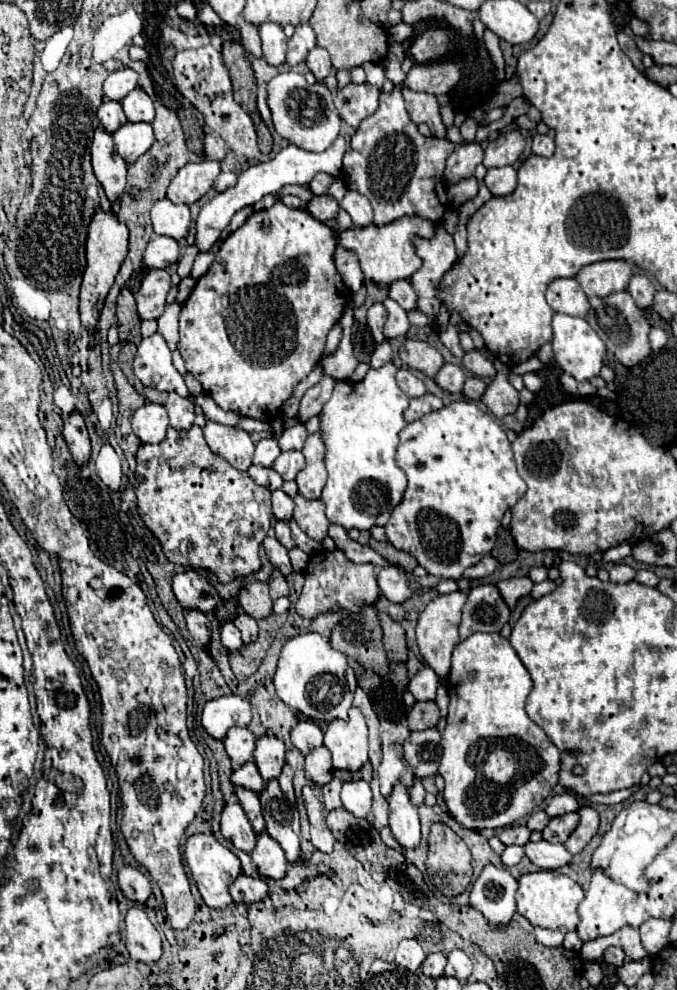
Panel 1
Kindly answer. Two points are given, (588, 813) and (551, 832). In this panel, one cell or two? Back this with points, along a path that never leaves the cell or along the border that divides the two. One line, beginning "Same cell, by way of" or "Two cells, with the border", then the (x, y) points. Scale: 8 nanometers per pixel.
Two cells, with the border (564, 844), (568, 840), (568, 837), (574, 832), (574, 829), (576, 829), (576, 827), (578, 827), (578, 825), (580, 824), (579, 811)

